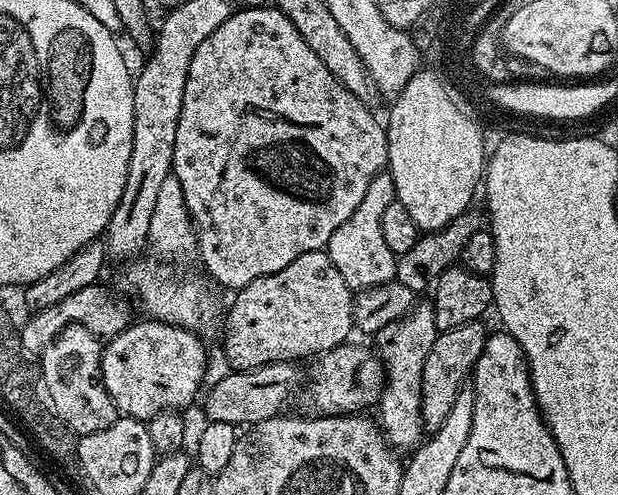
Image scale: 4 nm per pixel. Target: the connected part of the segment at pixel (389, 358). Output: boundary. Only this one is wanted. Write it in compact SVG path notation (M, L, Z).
M419 302L401 318L381 326L373 333L374 351L383 364L383 392L379 395L377 423L383 429L383 437L392 449L411 450L424 439L425 429L421 418L421 370L425 368L425 358L440 330L435 324L435 312L430 303Z

